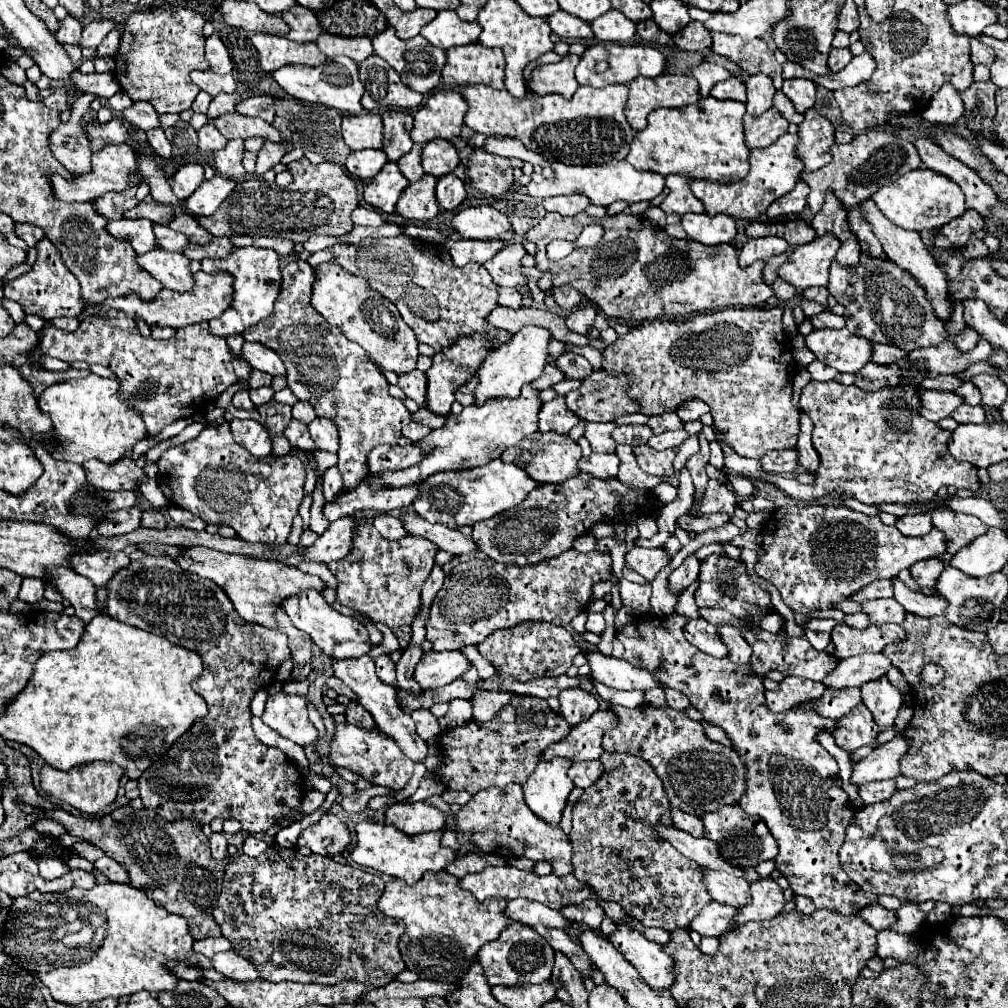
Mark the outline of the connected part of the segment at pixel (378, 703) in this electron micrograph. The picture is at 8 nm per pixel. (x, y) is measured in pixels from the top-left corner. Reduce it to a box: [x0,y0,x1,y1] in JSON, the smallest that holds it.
[333,655,429,763]

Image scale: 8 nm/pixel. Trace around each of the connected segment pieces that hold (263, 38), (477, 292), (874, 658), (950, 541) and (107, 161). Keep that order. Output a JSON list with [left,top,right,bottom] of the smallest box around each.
[[251,33,327,73],[329,233,511,351],[825,653,891,689],[931,507,987,553],[51,143,145,201]]

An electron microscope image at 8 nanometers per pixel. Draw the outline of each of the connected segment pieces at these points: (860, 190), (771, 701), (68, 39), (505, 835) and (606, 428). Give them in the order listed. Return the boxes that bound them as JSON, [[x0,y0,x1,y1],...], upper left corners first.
[[801,129,921,215],[765,677,825,713],[57,17,81,45],[441,783,573,877],[585,423,617,453]]

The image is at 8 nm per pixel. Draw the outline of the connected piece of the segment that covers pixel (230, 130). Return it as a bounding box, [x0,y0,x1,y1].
[209,113,281,141]

